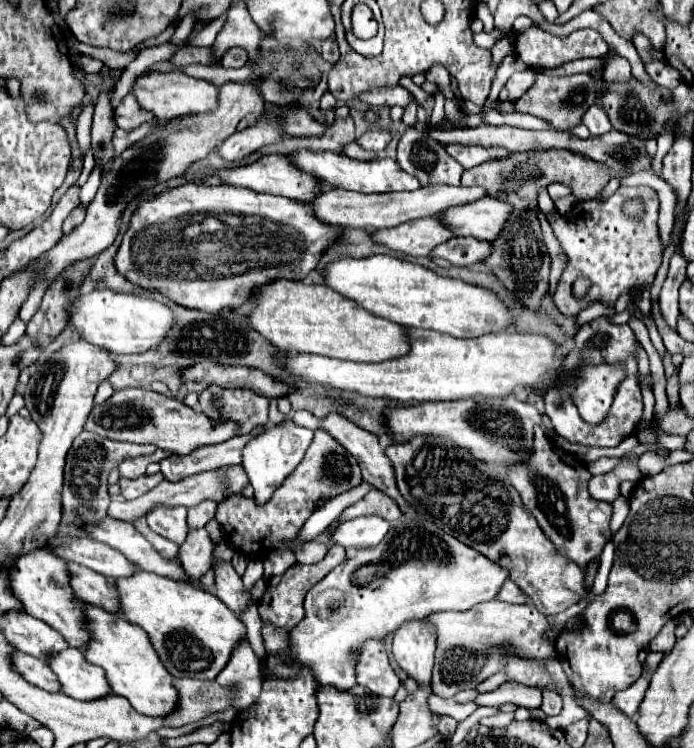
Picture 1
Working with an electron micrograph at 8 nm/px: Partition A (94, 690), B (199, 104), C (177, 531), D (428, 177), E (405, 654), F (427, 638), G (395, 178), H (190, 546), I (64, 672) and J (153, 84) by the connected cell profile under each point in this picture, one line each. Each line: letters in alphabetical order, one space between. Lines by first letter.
A I
B J
C
D
E F
G
H

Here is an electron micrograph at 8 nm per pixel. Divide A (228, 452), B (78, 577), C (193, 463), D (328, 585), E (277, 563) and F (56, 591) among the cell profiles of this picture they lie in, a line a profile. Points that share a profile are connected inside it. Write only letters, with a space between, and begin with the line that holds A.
A C
B
D
E
F

